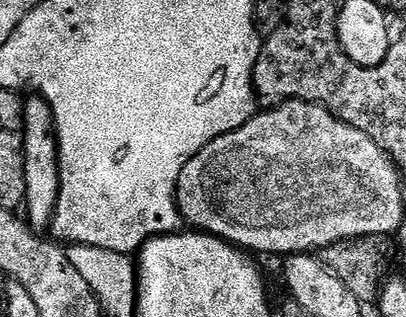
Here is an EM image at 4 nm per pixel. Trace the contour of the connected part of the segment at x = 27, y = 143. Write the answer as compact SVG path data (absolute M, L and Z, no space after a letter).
M32 94L29 97L24 100L24 126L22 129L24 165L26 166L26 194L24 195L23 207L25 209L28 208L26 219L33 229L44 230L51 225L52 215L58 202L58 190L60 189L60 147L56 144L56 123L52 121L52 111L48 103L38 94Z

